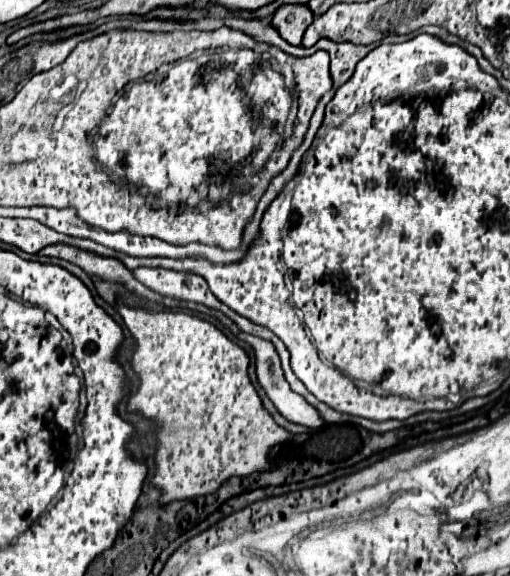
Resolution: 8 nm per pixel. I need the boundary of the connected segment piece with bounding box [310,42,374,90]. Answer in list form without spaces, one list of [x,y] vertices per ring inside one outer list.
[[[316,42],[314,46],[310,46],[310,54],[314,54],[316,50],[328,50],[330,52],[330,74],[334,80],[332,90],[338,90],[342,84],[346,84],[350,80],[356,64],[372,48],[374,48],[374,44],[358,46],[352,42]]]

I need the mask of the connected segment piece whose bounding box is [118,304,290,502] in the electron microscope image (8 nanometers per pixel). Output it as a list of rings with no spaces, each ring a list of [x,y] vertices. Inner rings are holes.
[[[120,304],[118,312],[136,338],[132,367],[142,380],[138,392],[128,398],[127,411],[146,414],[162,424],[160,446],[156,452],[158,470],[154,476],[154,484],[164,492],[160,500],[170,502],[210,494],[230,476],[248,476],[252,472],[268,470],[270,446],[290,440],[290,432],[280,428],[264,410],[248,378],[248,354],[210,322],[180,310],[148,312],[142,308],[130,310]]]

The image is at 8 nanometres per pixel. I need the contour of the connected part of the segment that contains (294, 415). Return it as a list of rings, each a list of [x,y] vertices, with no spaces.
[[[220,316],[220,318],[222,318],[222,322],[226,324],[226,328],[228,328],[234,336],[238,336],[242,342],[246,342],[246,344],[252,346],[252,350],[254,350],[254,354],[256,354],[256,378],[258,378],[260,386],[264,388],[266,396],[268,396],[268,398],[272,400],[272,404],[276,406],[276,410],[278,410],[286,420],[290,420],[290,422],[294,422],[294,424],[302,424],[302,426],[308,426],[308,428],[320,428],[320,426],[324,424],[322,418],[320,418],[320,414],[318,414],[300,394],[296,394],[296,392],[290,390],[290,386],[288,386],[288,382],[286,382],[286,378],[284,378],[284,372],[282,372],[282,368],[280,368],[280,358],[278,358],[278,354],[276,354],[274,344],[268,342],[268,340],[262,340],[262,338],[256,338],[256,336],[250,336],[250,334],[244,334],[244,332],[240,332],[238,326],[232,324],[228,318],[224,318],[224,316]]]

